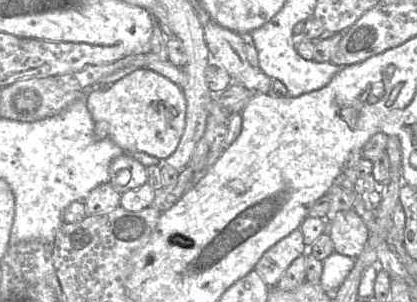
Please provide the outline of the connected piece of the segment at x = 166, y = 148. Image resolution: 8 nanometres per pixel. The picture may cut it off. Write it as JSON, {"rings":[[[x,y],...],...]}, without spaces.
{"rings":[[[138,68],[115,84],[87,92],[87,109],[95,123],[105,123],[108,139],[125,152],[139,151],[166,160],[176,150],[185,128],[182,88],[157,72]]]}

